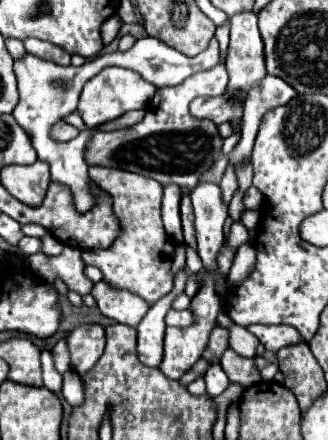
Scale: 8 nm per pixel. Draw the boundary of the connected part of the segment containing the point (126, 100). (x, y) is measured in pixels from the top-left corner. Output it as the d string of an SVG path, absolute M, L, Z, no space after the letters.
M103 68L103 72L99 72L95 78L91 78L83 92L81 92L81 100L79 100L79 108L77 112L81 114L83 122L87 128L97 128L109 120L119 118L121 114L129 112L129 110L137 110L137 108L147 108L147 104L151 102L151 96L155 94L155 86L147 84L137 72L127 70L127 68Z

